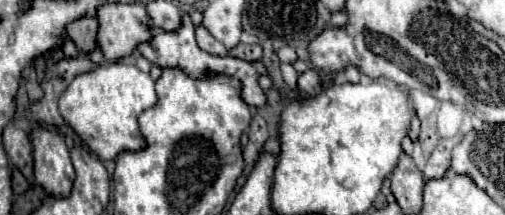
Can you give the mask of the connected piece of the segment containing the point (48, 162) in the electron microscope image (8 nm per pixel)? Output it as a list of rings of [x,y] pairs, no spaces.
[[[36,128],[32,130],[34,144],[34,176],[48,196],[66,198],[72,192],[74,168],[70,162],[70,152],[56,132]]]

